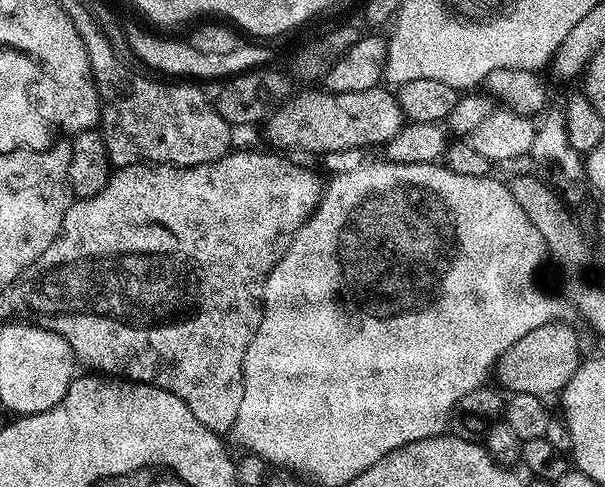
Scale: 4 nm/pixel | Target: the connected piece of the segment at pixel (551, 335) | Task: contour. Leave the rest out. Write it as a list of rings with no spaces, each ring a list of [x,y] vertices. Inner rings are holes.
[[[561,320],[548,324],[540,324],[540,328],[532,328],[528,336],[520,336],[508,352],[498,357],[496,378],[510,394],[527,394],[545,399],[546,394],[561,395],[568,380],[578,371],[578,334],[570,326],[565,326]]]

